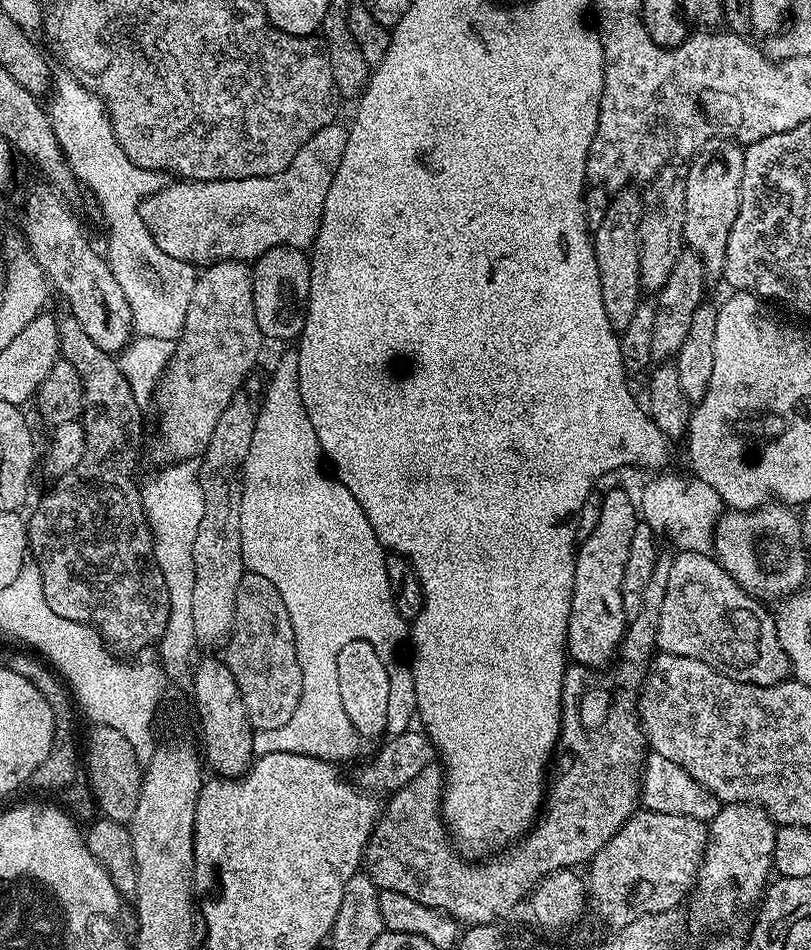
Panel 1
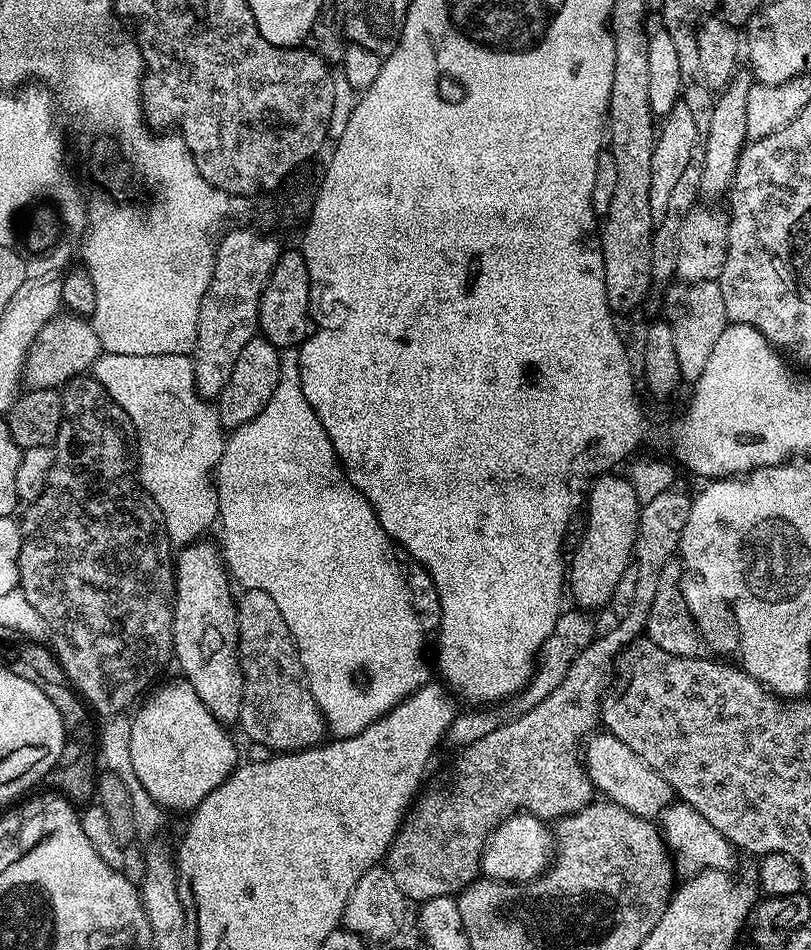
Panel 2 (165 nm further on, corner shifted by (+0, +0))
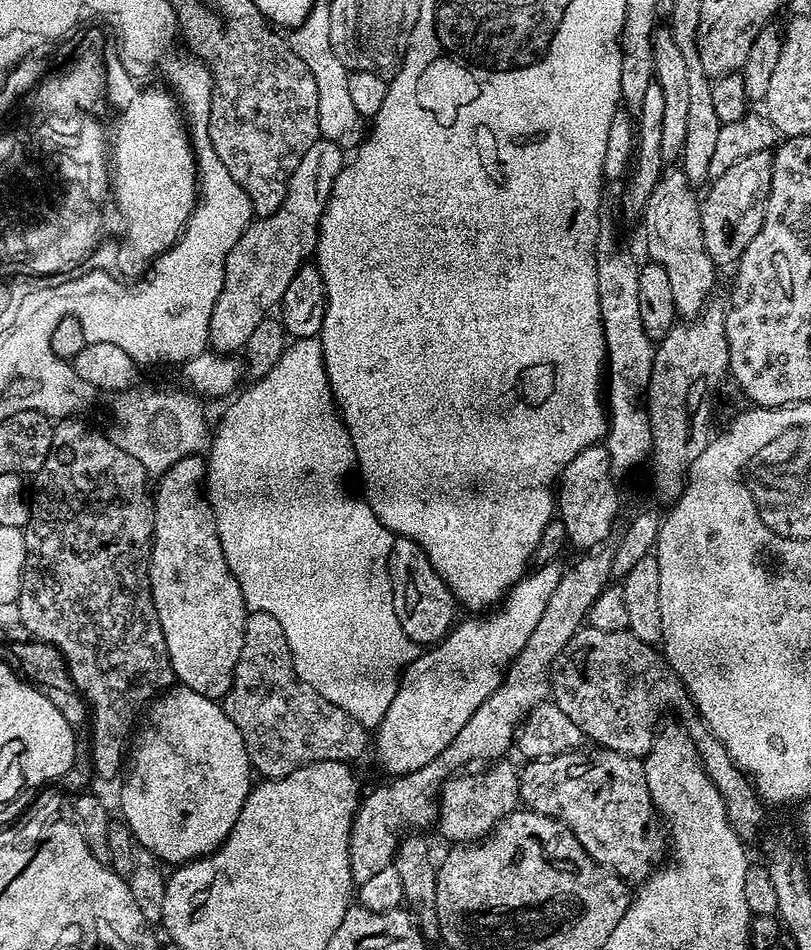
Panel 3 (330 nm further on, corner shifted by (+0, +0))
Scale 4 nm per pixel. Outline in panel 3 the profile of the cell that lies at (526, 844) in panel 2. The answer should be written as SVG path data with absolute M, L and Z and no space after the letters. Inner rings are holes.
M501 758L488 768L485 772L480 772L471 780L465 774L457 774L452 777L450 783L443 789L438 801L438 829L446 839L452 840L453 845L467 844L469 842L479 842L500 823L504 817L511 812L517 811L520 799L520 772L512 769L511 759Z

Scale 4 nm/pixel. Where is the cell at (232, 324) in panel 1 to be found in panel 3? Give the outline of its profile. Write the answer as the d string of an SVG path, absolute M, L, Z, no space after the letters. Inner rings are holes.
M327 138L317 140L302 162L292 171L288 193L274 214L253 219L248 229L238 238L234 250L226 258L224 285L208 323L208 342L211 351L236 354L247 344L250 334L268 315L268 307L279 305L282 294L294 274L315 253L320 231L320 216L326 210L334 182L346 163L345 149Z

